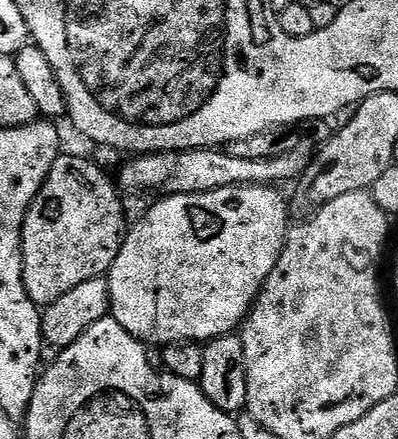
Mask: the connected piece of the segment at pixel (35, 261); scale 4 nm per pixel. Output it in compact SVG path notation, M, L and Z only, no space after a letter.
M62 153L54 161L54 165L50 169L50 173L46 177L42 189L34 197L32 204L29 205L28 212L24 218L24 234L22 236L22 250L24 252L24 288L26 289L29 299L35 301L36 304L47 305L58 301L58 297L62 297L62 293L70 293L70 289L82 285L82 281L90 281L91 279L99 279L107 276L108 270L114 265L114 261L118 257L120 247L124 243L126 234L126 223L124 227L124 203L120 200L121 192L118 190L113 176L111 179L104 171L107 170L105 170L101 164L97 163L95 158L88 157L88 159L83 159L80 155Z

